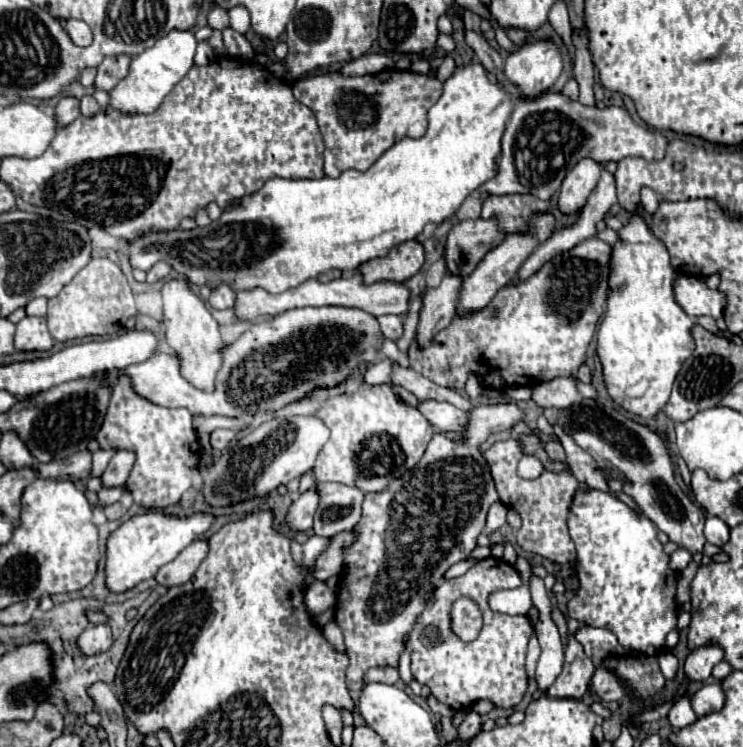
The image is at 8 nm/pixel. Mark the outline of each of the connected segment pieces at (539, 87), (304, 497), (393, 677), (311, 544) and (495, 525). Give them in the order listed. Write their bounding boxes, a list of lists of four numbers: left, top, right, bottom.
[[504,39,564,95],[288,489,318,531],[366,667,398,685],[290,535,328,569],[486,501,508,531]]

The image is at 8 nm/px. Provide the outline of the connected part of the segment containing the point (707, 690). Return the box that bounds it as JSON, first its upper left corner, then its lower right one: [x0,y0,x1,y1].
[690,683,726,717]

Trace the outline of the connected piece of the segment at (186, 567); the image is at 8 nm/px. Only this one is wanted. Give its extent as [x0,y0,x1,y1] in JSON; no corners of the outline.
[156,539,210,587]

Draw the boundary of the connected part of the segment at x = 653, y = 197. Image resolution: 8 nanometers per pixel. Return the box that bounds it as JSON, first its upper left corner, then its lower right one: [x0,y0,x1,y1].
[640,187,658,215]

